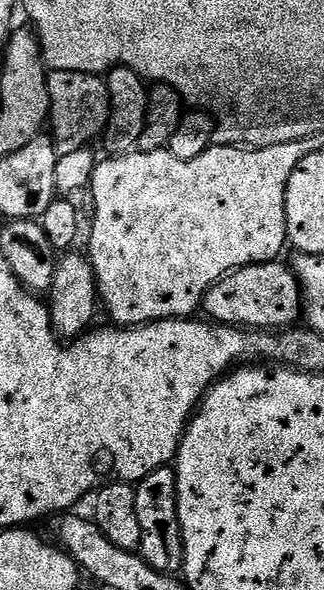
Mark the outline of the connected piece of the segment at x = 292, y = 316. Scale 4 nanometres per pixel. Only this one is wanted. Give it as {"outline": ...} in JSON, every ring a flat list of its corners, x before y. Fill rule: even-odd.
{"outline":[[281,261,259,262,257,266,242,266,238,270,232,270,220,279,212,289,206,293,201,309,206,310,205,317,215,323,235,328,249,328,254,332,282,332,293,327,297,318,304,314,302,300,302,286,289,265,281,266]]}

